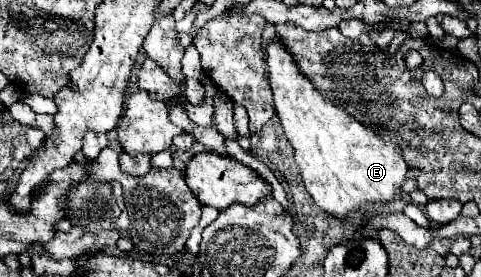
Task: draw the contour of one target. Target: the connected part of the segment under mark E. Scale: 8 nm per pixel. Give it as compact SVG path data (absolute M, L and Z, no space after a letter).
M278 35L266 45L266 55L274 111L284 127L286 139L294 147L294 159L304 187L320 209L344 219L348 211L392 201L408 173L398 141L382 137L374 129L362 125L362 121L346 111L346 107L324 97L302 69L298 69L294 57Z

